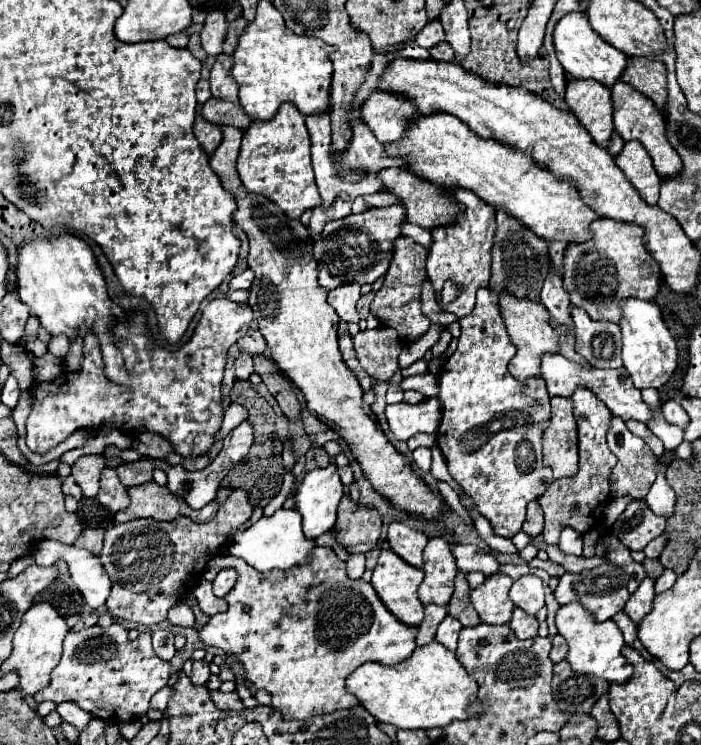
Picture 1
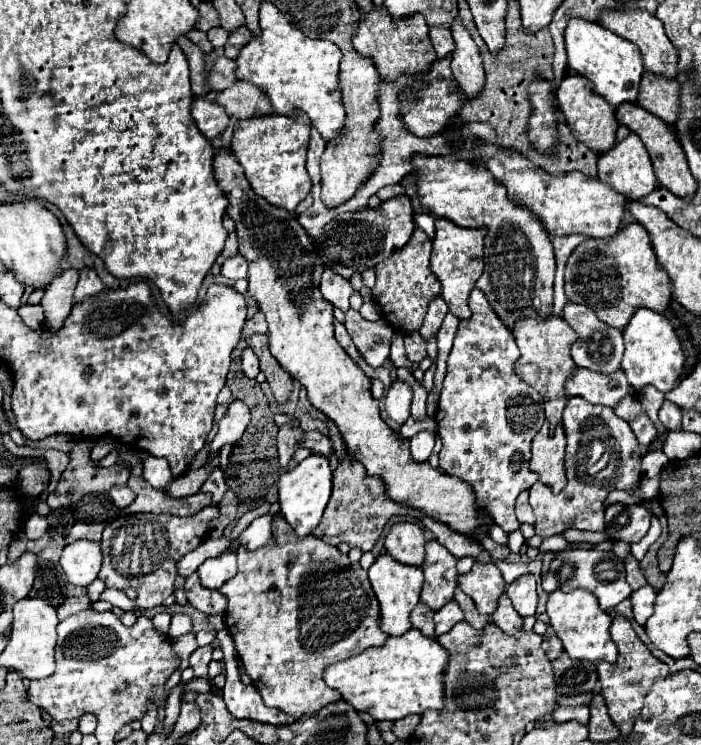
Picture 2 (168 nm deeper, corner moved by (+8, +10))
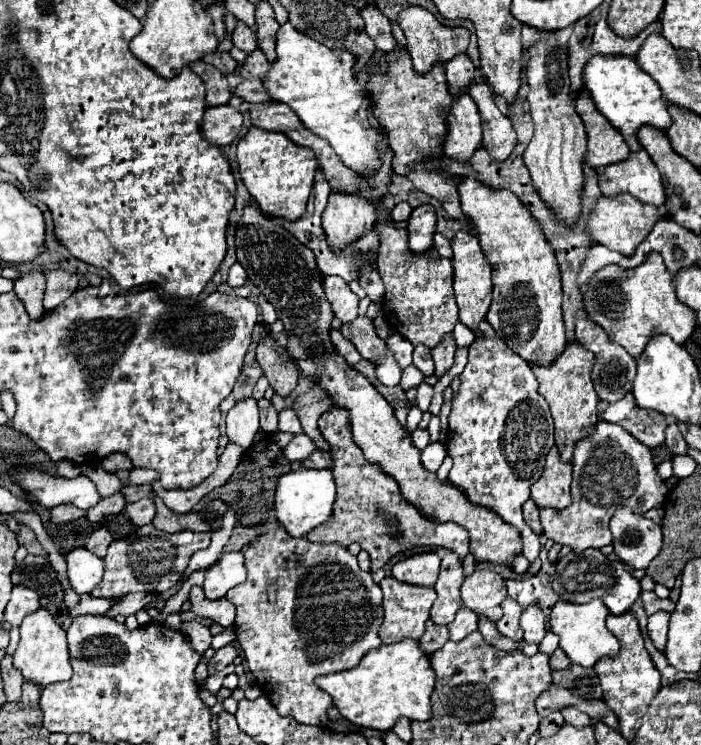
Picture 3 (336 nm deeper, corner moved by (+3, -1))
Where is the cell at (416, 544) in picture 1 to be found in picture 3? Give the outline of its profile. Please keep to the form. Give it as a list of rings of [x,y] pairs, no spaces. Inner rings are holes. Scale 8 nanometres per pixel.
[[[421,553],[407,557],[393,565],[391,573],[397,581],[409,583],[409,585],[421,585],[421,587],[433,587],[439,575],[439,555],[437,553]]]

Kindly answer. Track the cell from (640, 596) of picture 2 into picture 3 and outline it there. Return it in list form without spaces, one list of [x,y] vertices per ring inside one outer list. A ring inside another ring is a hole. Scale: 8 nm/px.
[[[659,611],[657,615],[649,617],[649,625],[647,625],[649,637],[659,651],[665,651],[667,645],[667,625],[669,625],[669,613],[665,611]]]

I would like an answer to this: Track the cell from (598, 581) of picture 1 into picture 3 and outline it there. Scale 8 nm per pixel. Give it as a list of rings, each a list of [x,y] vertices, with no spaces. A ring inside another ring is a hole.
[[[585,549],[583,553],[567,553],[557,561],[557,571],[553,577],[553,589],[563,601],[569,603],[589,603],[591,599],[601,599],[613,615],[621,615],[631,609],[641,593],[639,579],[635,579],[621,561],[611,561],[599,549]]]

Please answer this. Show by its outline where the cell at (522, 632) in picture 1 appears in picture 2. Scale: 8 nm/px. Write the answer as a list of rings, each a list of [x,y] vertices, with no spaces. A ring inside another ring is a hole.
[[[506,594],[500,596],[498,608],[492,614],[492,620],[500,630],[504,630],[508,634],[516,634],[522,628],[522,616],[512,608],[512,602],[510,602],[510,598]]]

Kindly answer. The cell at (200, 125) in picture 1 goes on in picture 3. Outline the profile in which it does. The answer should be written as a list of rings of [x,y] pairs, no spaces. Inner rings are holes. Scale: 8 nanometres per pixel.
[[[231,105],[209,107],[203,117],[205,137],[209,137],[209,141],[213,141],[219,147],[229,145],[239,135],[241,125],[243,115],[239,109],[233,109]]]

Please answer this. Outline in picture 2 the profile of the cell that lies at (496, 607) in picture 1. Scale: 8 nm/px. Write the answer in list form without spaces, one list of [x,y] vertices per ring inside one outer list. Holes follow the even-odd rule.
[[[474,562],[468,574],[458,576],[458,586],[474,600],[480,614],[492,614],[498,606],[498,598],[506,590],[506,582],[494,562]]]

